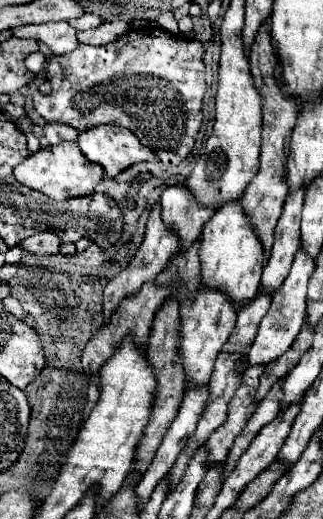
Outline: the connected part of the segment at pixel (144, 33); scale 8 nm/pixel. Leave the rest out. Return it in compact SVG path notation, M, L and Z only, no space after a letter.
M142 25L130 29L108 45L78 45L70 55L52 57L46 65L46 79L52 83L52 95L36 93L34 109L46 123L64 123L76 131L86 131L106 123L126 127L142 141L142 145L150 147L166 167L176 167L192 151L202 123L202 97L206 91L202 57L202 41L172 35L154 25Z

